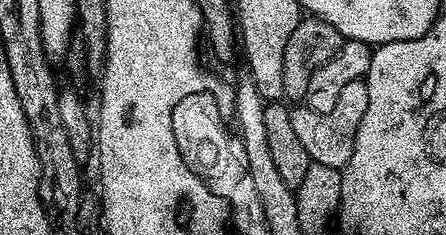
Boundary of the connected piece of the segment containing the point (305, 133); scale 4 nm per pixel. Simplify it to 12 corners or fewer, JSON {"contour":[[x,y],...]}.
{"contour":[[363,79],[329,113],[291,112],[312,163],[342,169],[369,109]]}

